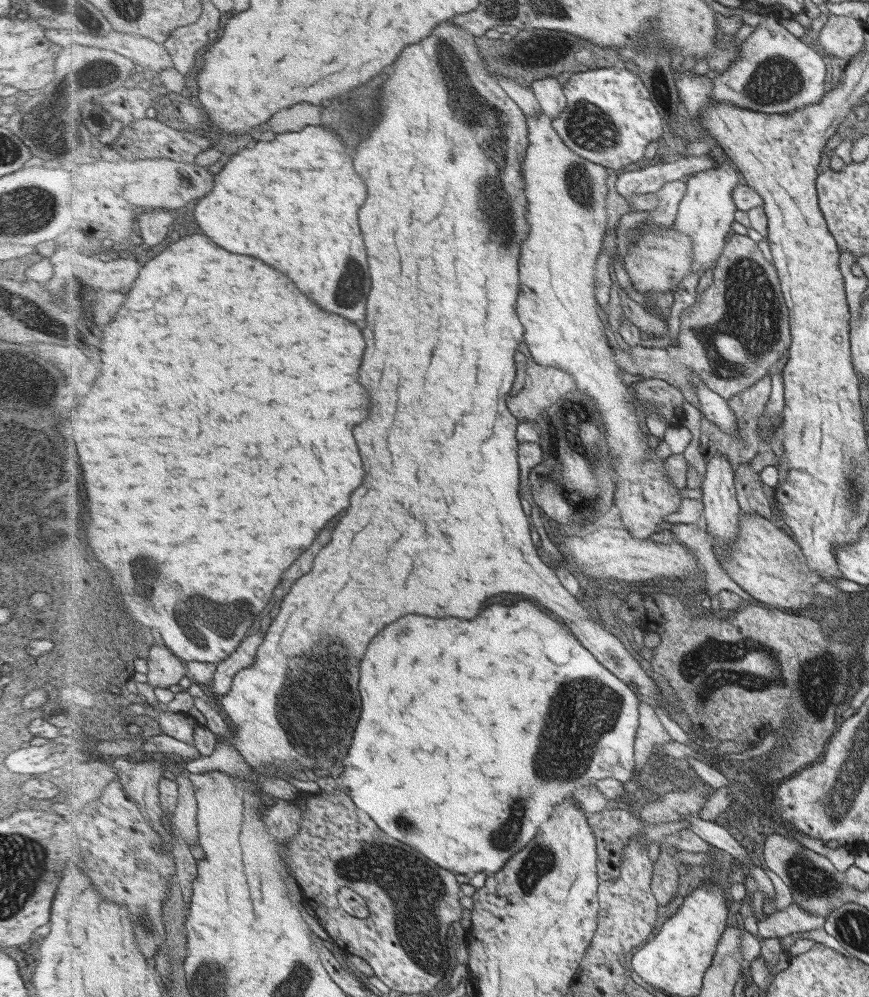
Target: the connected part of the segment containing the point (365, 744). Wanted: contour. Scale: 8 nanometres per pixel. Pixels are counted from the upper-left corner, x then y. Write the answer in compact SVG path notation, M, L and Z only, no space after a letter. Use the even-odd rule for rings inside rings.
M519 602L519 604L515 604L515 606L493 604L493 606L487 608L483 614L479 614L479 618L475 618L475 620L459 620L459 618L441 618L441 620L439 620L439 618L415 616L415 614L413 614L413 616L405 616L405 618L401 618L397 624L387 626L387 628L379 634L379 638L375 638L375 642L371 644L371 650L367 652L367 658L363 660L363 672L361 672L361 686L359 686L359 688L363 690L363 722L359 722L359 730L357 730L357 734L355 734L355 746L351 746L351 754L349 754L349 758L345 760L347 764L345 764L345 772L343 772L343 776L341 776L341 786L347 788L347 790L349 790L349 796L355 800L355 804L357 804L361 810L365 810L367 814L371 814L371 818L375 818L375 822L379 822L379 826L383 826L393 838L397 838L397 840L401 840L401 842L405 842L405 844L409 844L409 846L415 846L421 854L429 856L429 858L431 858L433 862L437 862L439 866L443 866L443 868L447 868L447 870L457 874L464 874L472 877L479 872L501 873L504 866L514 857L515 852L495 848L495 844L493 844L493 834L495 834L497 830L501 830L501 828L511 820L511 816L513 816L513 806L515 806L515 802L517 802L519 796L521 796L521 778L523 778L523 776L531 776L531 772L533 772L533 776L539 774L541 778L551 778L551 776L573 778L573 776L579 776L579 778L575 778L575 784L577 784L577 786L588 786L588 784L592 784L593 780L615 778L615 776L617 776L617 766L627 766L627 778L619 778L619 780L629 782L634 775L635 739L637 739L637 730L639 730L640 725L639 707L641 707L641 704L639 704L639 698L637 698L637 695L633 692L633 688L629 688L628 684L625 684L623 680L619 680L618 675L609 672L607 667L602 662L599 662L599 659L586 646L583 646L582 642L579 642L578 636L575 636L567 626L563 626L561 622L553 620L551 616L547 616L547 614L545 614L537 604L533 604L533 602ZM539 756L543 756L541 766L545 766L545 768L537 766L537 758L539 758Z

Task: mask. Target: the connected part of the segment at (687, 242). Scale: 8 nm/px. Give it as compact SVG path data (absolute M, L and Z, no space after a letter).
M672 227L657 228L651 234L639 234L639 238L629 244L628 254L624 258L624 269L632 285L639 293L675 292L685 276L691 275L693 267L693 238Z

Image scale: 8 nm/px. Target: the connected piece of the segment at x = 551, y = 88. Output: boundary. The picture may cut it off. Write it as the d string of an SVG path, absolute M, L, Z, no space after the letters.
M556 77L533 81L531 88L543 112L556 119L568 105L564 85Z

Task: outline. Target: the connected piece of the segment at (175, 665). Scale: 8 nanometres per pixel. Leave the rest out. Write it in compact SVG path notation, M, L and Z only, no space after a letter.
M166 644L151 645L149 656L149 682L155 688L178 685L186 676L186 660L179 657Z

